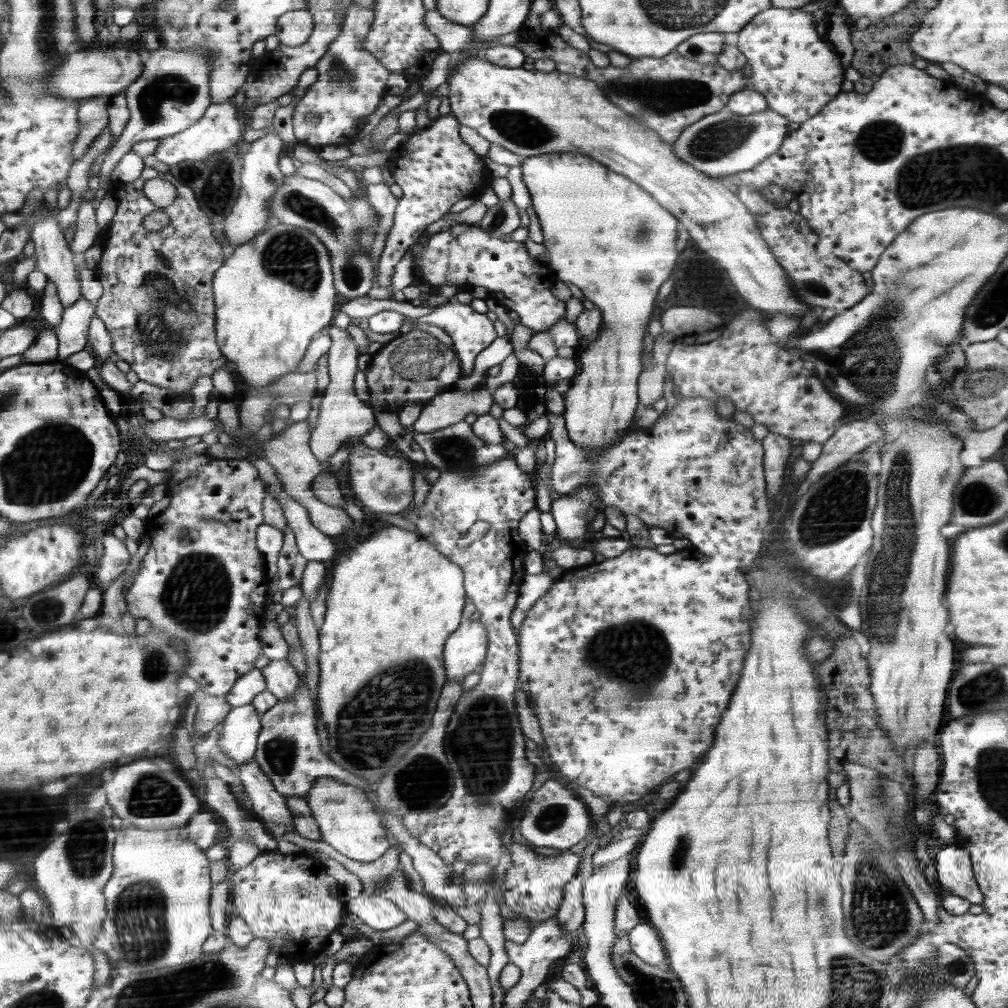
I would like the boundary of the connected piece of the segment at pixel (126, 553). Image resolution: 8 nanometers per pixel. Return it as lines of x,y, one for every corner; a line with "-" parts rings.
113,533
104,534
103,544
105,551
100,558
101,567
97,577
104,589
108,590
112,583
128,570
133,554
127,546
127,541
120,540

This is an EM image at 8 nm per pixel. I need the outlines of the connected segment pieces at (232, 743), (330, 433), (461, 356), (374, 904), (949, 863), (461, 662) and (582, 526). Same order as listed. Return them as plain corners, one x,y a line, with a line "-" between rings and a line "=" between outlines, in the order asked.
252,704
238,706
225,720
220,748
234,759
238,768
243,762
254,759
256,754
256,738
261,734
260,716
=
329,326
331,336
331,346
328,354
327,367
329,370
329,385
323,393
322,401
318,413
318,422
311,432
309,445
314,456
323,464
323,469
319,475
333,475
335,472
331,468
329,460
331,456
338,452
341,444
353,436
366,436
375,426
377,426
373,409
362,401
355,393
355,376
358,368
357,351
354,340
346,329
=
451,299
444,304
433,307
432,313
417,318
420,322
440,327
448,333
448,336
454,341
454,352
458,355
458,359
462,362
465,375
468,376
474,368
476,357
487,346
492,344
492,340
496,340
496,332
494,332
494,324
484,316
481,312
476,312
470,308
469,304
459,303
=
361,893
356,898
344,898
344,906
349,908
350,914
356,914
374,930
390,930
408,919
397,904
376,894
=
946,848
933,854
938,882
950,890
951,894
961,896
973,904
982,904
984,892
980,889
973,873
970,852
=
469,619
462,622
461,629
456,630
445,642
446,684
454,679
462,680
470,672
475,672
476,666
487,657
488,644
484,624
=
588,485
552,501
550,512
556,522
555,536
562,540
576,540
576,546
582,548
582,544
588,542
586,534
590,522
596,518
594,510
600,508
600,501

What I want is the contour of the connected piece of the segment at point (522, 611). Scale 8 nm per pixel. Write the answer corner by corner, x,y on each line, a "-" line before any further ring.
548,562
543,572
536,576
526,576
525,582
522,582
518,604
514,607
512,614
513,626
518,631
521,629
522,623
526,622
533,606
554,586
555,579
550,576
550,569
553,567
554,564

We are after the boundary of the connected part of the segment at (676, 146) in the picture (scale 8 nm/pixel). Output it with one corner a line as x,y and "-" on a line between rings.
726,107
684,128
678,141
670,144
670,148
683,161
690,163
690,166
696,167
710,178
722,180
722,176
752,170
770,155
777,153
786,134
789,134
786,129
788,122
774,110
764,110
747,117
731,113

